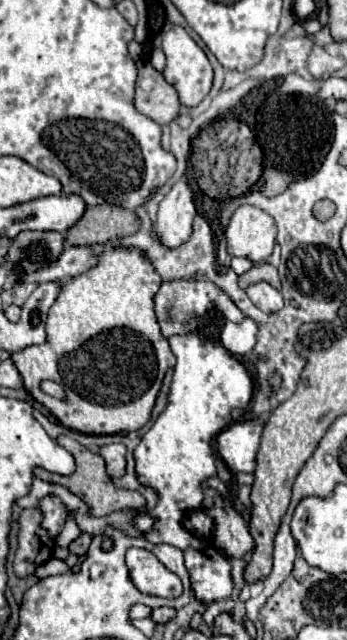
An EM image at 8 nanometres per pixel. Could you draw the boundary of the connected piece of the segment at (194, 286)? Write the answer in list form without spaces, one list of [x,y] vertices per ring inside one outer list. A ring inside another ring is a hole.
[[[196,276],[194,280],[162,282],[160,292],[154,296],[154,304],[156,304],[158,324],[166,338],[174,336],[174,334],[186,334],[190,330],[200,328],[206,322],[206,318],[212,320],[208,316],[212,310],[220,312],[224,318],[228,318],[232,322],[240,322],[244,318],[244,314],[234,306],[234,302],[222,290],[218,290],[212,282],[208,282],[204,276]]]

